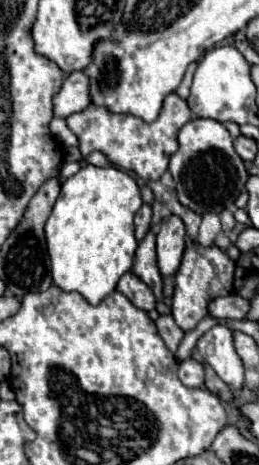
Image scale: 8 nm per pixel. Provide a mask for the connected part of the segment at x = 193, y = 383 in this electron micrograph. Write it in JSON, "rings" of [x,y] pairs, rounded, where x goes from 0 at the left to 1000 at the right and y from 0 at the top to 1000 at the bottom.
{"rings":[[[730,768],[691,781],[691,815],[722,832],[792,832],[792,789],[761,772]]]}

